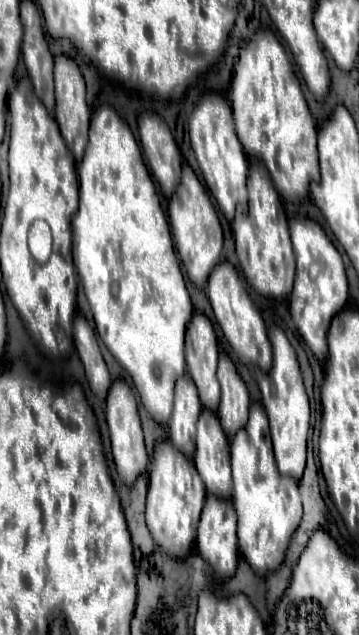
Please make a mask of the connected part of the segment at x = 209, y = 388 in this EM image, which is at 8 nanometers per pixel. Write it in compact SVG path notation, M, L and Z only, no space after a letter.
M194 312L186 332L186 366L196 384L204 410L216 412L220 400L220 384L216 378L218 340L210 320L202 312Z

